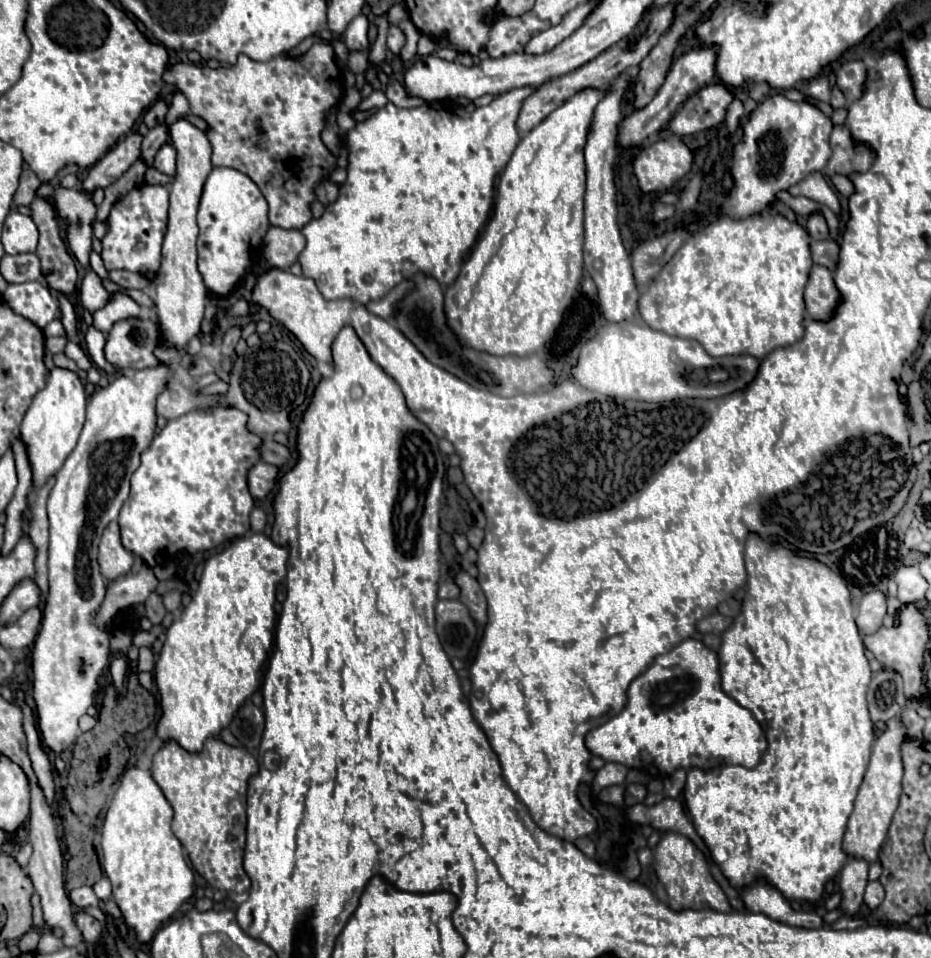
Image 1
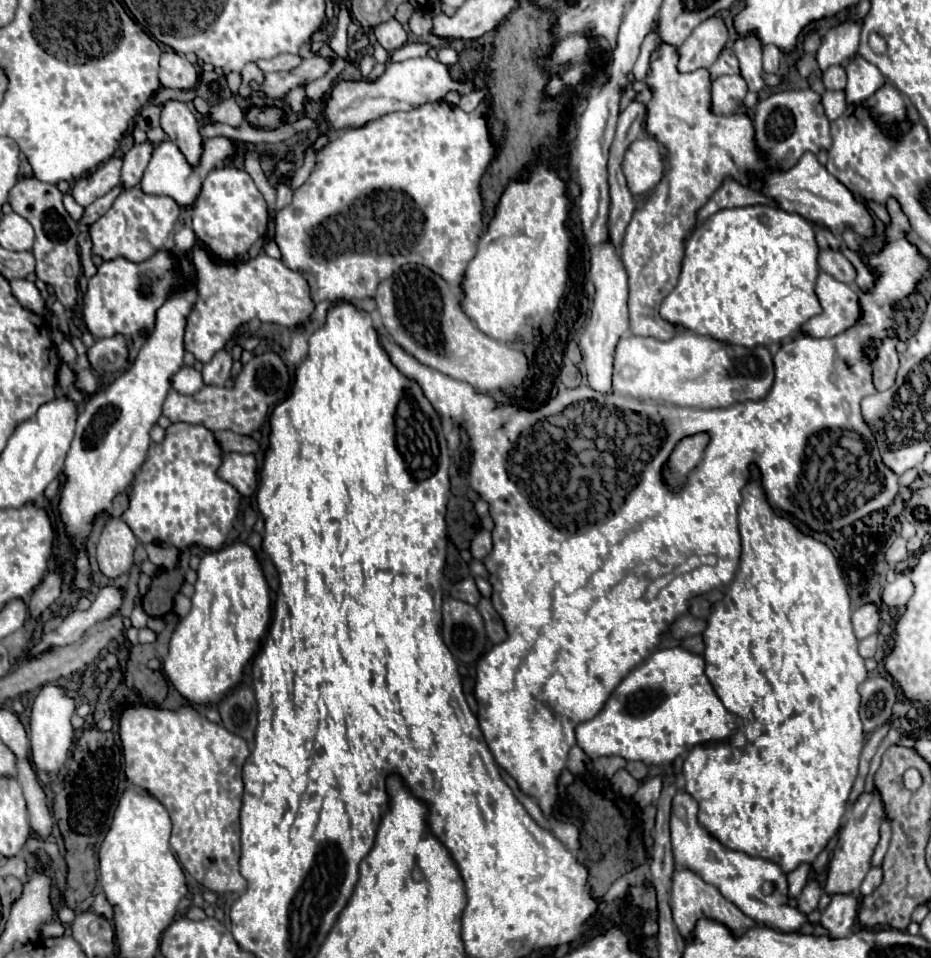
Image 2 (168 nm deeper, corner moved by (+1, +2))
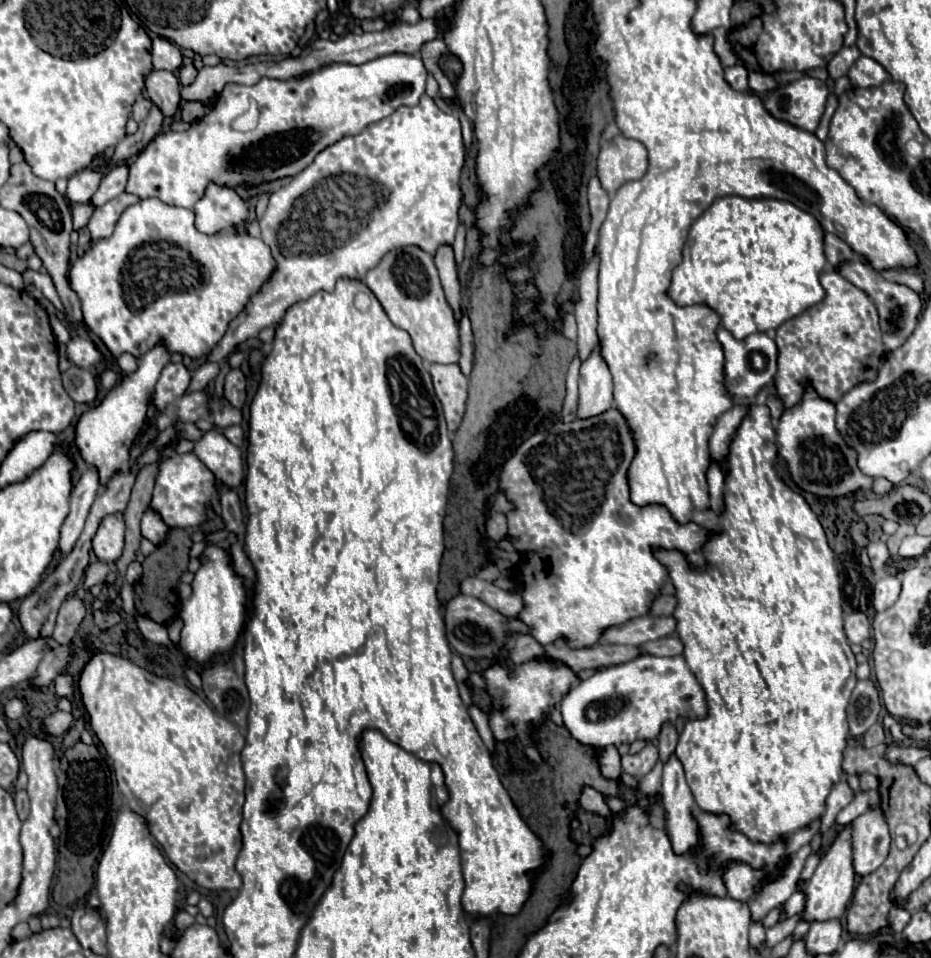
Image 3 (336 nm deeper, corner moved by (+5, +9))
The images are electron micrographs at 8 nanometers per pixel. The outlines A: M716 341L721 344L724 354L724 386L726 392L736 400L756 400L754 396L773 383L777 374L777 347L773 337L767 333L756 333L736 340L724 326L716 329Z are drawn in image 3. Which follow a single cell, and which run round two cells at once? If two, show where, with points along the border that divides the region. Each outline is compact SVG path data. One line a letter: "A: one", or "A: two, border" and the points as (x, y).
A: one

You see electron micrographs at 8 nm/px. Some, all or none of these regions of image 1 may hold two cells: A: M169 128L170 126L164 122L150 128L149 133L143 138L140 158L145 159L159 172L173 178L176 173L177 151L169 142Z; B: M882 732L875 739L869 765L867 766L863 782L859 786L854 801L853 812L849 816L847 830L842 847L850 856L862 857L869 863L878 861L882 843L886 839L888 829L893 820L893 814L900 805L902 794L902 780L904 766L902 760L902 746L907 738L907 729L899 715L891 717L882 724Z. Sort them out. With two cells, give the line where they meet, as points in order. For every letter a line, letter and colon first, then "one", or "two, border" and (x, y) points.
A: two, border (168, 142), (155, 153), (151, 164)
B: one

